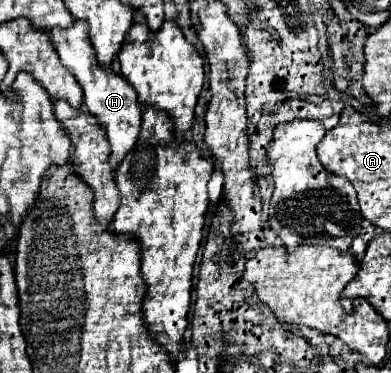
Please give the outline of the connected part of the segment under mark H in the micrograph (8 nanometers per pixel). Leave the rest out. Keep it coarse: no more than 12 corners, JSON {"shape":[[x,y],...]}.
{"shape":[[85,20],[53,28],[61,64],[107,130],[117,168],[137,142],[141,104],[121,74],[101,68]]}

